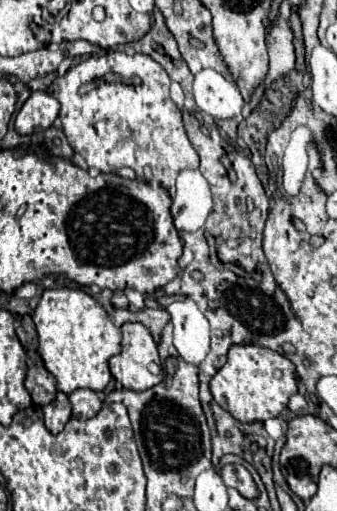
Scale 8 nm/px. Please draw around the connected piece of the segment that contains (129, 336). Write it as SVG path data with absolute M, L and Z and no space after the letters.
M142 323L122 325L122 353L110 359L112 377L130 391L146 391L164 377L156 343Z

